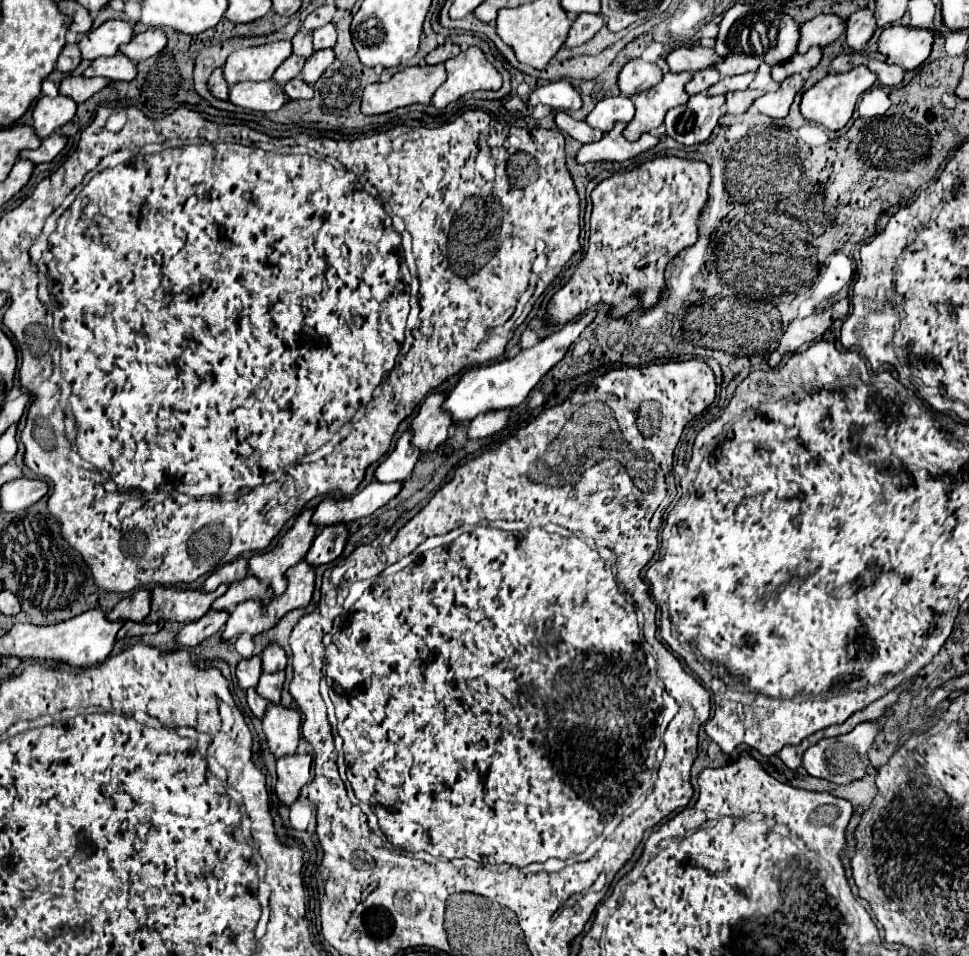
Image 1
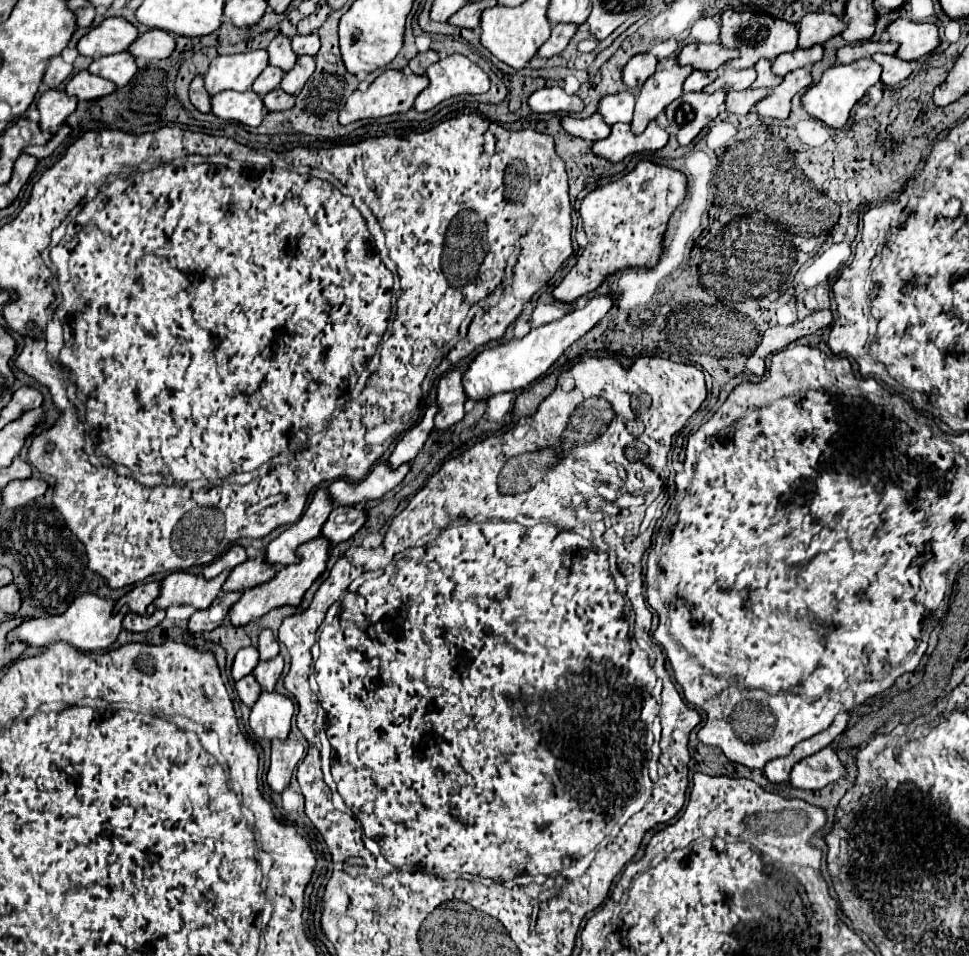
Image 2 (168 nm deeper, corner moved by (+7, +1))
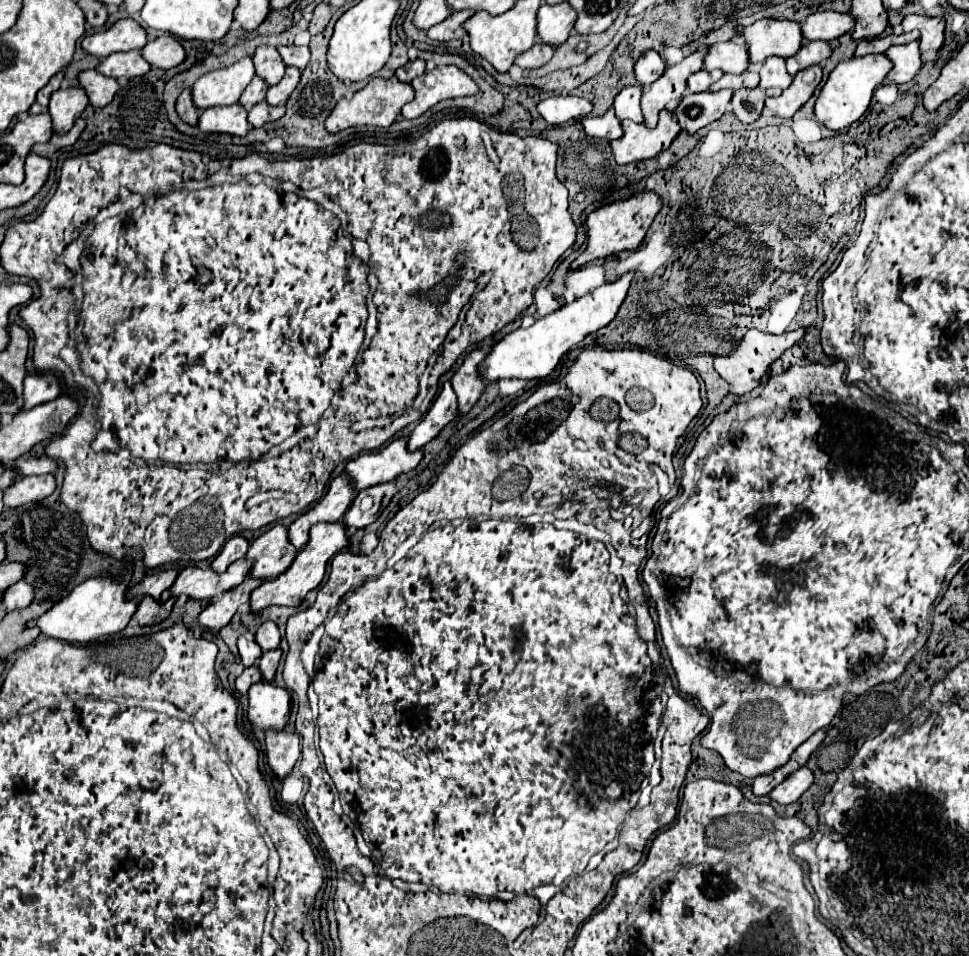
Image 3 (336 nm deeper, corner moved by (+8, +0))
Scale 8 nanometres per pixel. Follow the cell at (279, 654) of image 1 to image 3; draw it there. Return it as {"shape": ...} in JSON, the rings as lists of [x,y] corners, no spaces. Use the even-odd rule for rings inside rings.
{"shape":[[[263,622],[257,630],[257,644],[261,646],[263,652],[267,650],[273,650],[273,648],[279,648],[279,630],[275,626],[275,622]]]}

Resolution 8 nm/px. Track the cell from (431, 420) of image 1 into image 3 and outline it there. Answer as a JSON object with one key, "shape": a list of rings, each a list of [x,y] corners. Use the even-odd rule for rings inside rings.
{"shape":[[[479,350],[469,352],[463,358],[463,364],[451,376],[451,384],[457,394],[457,402],[459,402],[459,416],[465,416],[473,408],[473,404],[477,402],[477,398],[481,396],[485,388],[485,382],[477,378],[477,366],[481,364],[483,358],[485,356]]]}

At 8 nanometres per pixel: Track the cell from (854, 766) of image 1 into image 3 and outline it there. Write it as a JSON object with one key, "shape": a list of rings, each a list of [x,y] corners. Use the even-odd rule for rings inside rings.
{"shape":[[[803,766],[799,770],[795,770],[793,774],[789,774],[777,788],[773,788],[773,792],[769,794],[773,800],[777,800],[779,804],[791,804],[795,800],[801,798],[801,794],[815,782],[813,772]]]}

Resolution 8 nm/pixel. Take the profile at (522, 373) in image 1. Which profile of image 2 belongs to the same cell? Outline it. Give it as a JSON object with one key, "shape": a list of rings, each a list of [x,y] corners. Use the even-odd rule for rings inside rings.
{"shape":[[[596,295],[584,307],[566,313],[558,321],[552,321],[548,325],[532,329],[522,339],[512,339],[508,343],[484,349],[480,355],[476,355],[476,359],[470,363],[468,371],[464,373],[464,381],[462,383],[464,383],[468,399],[482,401],[482,399],[488,399],[488,397],[492,397],[496,393],[518,391],[518,389],[528,387],[532,381],[536,381],[540,375],[544,375],[550,369],[550,365],[574,341],[578,341],[582,335],[586,335],[610,311],[612,305],[614,305],[614,299],[610,295]]]}

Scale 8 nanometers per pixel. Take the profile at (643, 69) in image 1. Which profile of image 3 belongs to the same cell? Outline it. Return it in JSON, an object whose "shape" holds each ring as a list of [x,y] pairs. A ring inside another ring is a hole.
{"shape":[[[655,50],[645,52],[637,62],[635,62],[635,78],[641,86],[653,84],[661,74],[665,72],[665,64],[661,56]]]}

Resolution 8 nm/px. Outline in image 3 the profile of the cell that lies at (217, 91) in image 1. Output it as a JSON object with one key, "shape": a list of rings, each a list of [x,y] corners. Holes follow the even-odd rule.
{"shape":[[[185,88],[185,90],[181,92],[181,96],[179,96],[179,100],[177,100],[177,112],[179,112],[179,116],[181,116],[187,124],[191,124],[191,126],[197,124],[197,120],[199,120],[199,110],[197,110],[197,106],[193,104],[191,88]]]}

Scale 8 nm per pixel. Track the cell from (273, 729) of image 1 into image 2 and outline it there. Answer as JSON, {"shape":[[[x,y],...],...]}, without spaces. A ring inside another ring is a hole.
{"shape":[[[262,691],[258,701],[252,705],[250,729],[258,737],[286,739],[294,715],[294,703],[290,697],[278,691]]]}

